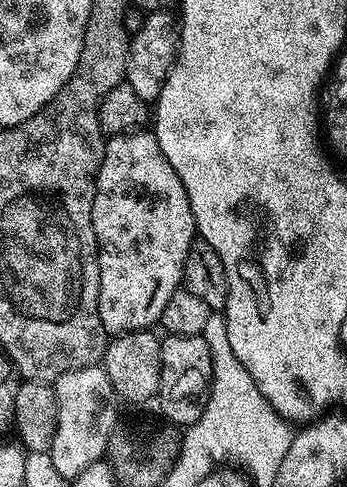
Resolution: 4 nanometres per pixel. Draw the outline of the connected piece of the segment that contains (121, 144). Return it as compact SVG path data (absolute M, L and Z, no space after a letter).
M152 131L118 133L106 140L103 163L97 169L97 194L91 211L91 219L95 227L97 258L99 259L99 319L103 319L106 334L136 333L153 327L149 325L156 326L163 315L163 307L167 307L167 299L171 299L171 295L175 295L175 291L182 288L185 264L187 263L187 251L193 240L198 236L197 224L191 215L191 203L187 191L183 187L183 179L179 179L175 167L171 167L171 163L167 163L167 155L163 155L163 151L157 142L156 133Z

